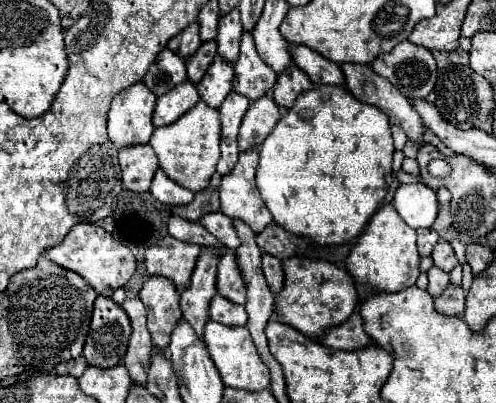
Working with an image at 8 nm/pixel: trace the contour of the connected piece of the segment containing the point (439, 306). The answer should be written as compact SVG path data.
M448 284L446 290L434 298L436 310L448 316L460 316L464 312L464 292L460 286Z

